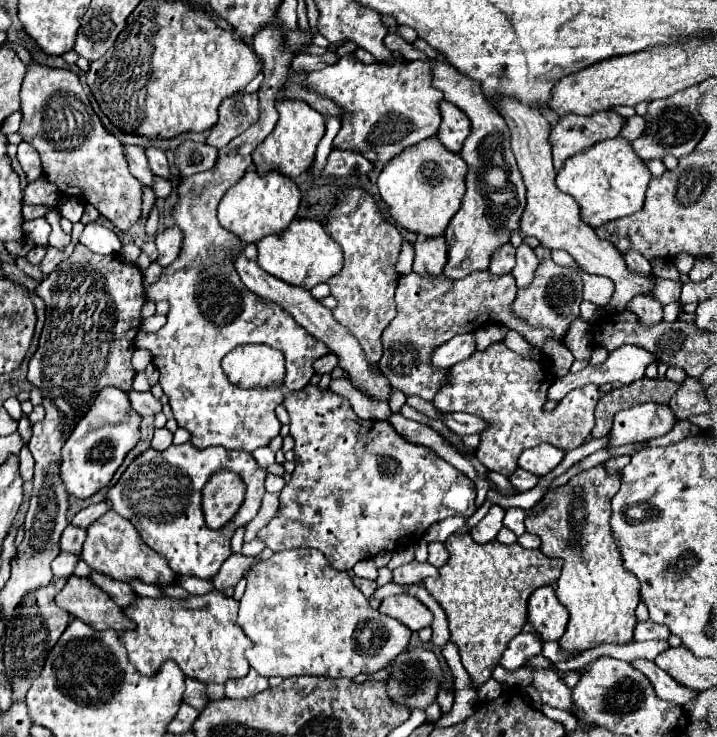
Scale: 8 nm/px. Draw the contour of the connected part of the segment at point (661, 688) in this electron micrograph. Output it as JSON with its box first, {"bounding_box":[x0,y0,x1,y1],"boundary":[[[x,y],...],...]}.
{"bounding_box":[632,659,696,705],"boundary":[[[634,659],[632,665],[642,671],[650,683],[654,685],[654,691],[660,699],[664,701],[672,701],[676,705],[686,705],[688,701],[692,701],[696,697],[696,691],[676,683],[666,671],[660,671],[660,667],[656,667],[654,661],[648,661],[648,659]]]}

